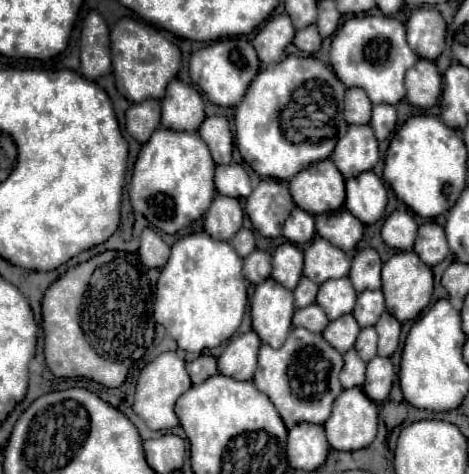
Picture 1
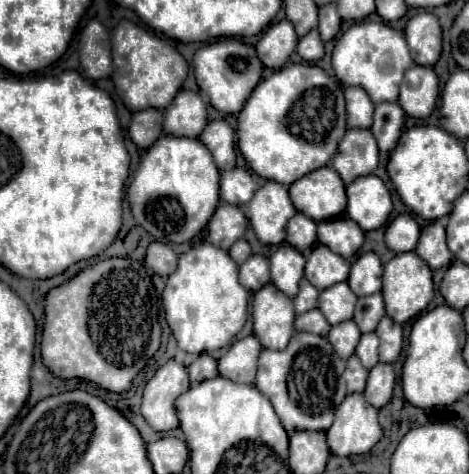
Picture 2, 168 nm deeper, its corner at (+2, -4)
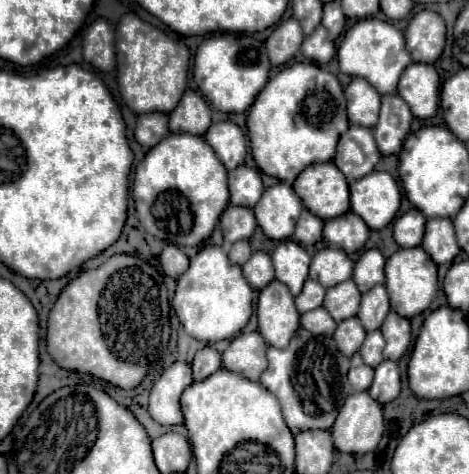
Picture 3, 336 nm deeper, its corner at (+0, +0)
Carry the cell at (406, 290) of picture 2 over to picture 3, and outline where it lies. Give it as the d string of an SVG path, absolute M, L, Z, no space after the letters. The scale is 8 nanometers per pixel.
M415 246L409 250L405 248L397 250L385 264L385 278L387 278L387 292L391 298L391 310L395 310L405 318L413 318L425 312L439 290L437 264L429 258L429 254L425 254L421 246Z

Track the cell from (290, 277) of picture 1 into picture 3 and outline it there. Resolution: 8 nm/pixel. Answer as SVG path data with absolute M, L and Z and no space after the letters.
M295 240L279 242L273 252L275 278L287 284L293 296L301 292L309 276L309 264L311 264L311 256Z

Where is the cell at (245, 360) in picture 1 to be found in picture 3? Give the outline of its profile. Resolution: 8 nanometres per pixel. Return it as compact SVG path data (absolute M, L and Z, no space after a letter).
M259 332L241 334L223 352L223 366L249 380L259 380L261 372L267 366L265 350L267 344Z

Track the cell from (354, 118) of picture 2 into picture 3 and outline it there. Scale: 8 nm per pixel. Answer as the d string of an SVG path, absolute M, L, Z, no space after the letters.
M353 78L345 88L347 98L347 116L351 124L359 124L365 128L373 128L379 118L381 94L365 82L365 78Z

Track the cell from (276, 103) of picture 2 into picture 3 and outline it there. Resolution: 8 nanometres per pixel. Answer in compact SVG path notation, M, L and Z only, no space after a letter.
M303 62L273 76L247 112L247 136L255 164L265 174L289 184L305 166L333 160L339 136L347 128L345 96L339 80L319 66Z

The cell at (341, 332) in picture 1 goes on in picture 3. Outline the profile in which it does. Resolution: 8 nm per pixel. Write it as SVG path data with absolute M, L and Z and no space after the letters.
M359 318L343 320L337 324L333 340L337 344L337 350L341 350L341 354L353 356L361 348L361 342L365 340L365 328L361 326Z

